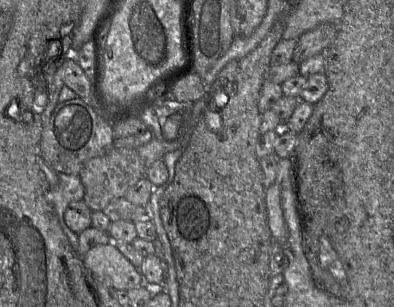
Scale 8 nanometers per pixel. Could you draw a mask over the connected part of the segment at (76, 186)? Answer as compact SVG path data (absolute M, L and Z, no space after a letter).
M59 174L59 182L56 186L50 187L46 193L46 200L53 206L56 211L59 224L63 230L63 226L67 226L64 221L64 213L68 205L74 201L83 200L85 189L79 175Z

